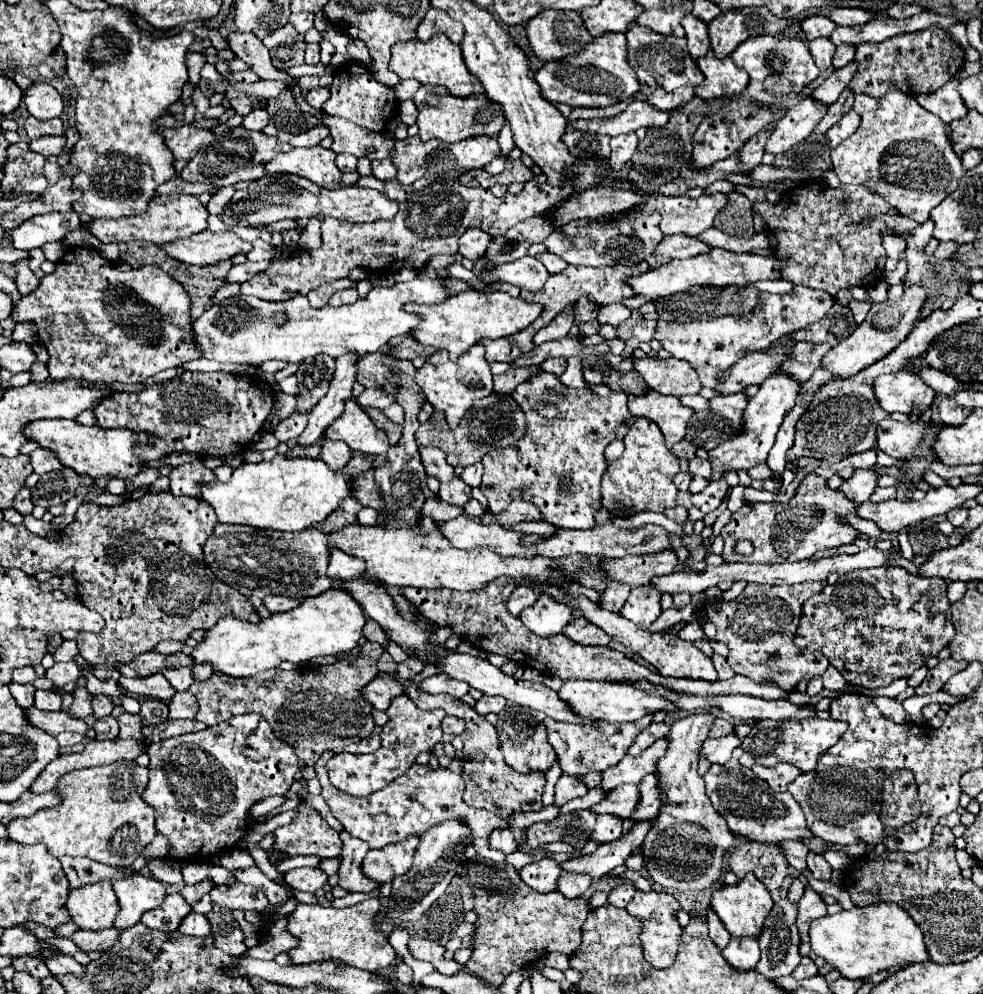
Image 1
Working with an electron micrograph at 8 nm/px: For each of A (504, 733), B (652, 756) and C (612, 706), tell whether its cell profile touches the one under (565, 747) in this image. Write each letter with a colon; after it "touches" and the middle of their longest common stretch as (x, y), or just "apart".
A: touches (546, 738)
B: touches (615, 764)
C: touches (622, 722)

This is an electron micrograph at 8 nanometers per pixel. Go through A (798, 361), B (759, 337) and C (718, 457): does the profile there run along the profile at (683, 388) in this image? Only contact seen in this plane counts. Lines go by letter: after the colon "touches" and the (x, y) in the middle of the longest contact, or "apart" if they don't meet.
A: apart
B: touches (690, 366)
C: apart

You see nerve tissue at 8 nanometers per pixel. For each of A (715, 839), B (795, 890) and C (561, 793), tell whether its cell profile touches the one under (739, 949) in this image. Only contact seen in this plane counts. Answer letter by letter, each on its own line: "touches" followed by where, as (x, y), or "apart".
A: apart
B: apart
C: apart

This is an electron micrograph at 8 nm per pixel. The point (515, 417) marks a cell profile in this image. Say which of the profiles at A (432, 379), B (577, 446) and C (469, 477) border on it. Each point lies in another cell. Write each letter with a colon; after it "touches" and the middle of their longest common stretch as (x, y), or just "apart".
A: touches (463, 416)
B: touches (520, 437)
C: touches (472, 464)

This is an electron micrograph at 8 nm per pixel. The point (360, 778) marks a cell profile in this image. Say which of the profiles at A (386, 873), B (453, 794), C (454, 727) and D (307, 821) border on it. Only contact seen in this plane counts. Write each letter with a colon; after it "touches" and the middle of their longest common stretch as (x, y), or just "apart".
A: apart
B: touches (356, 795)
C: touches (440, 725)
D: apart

